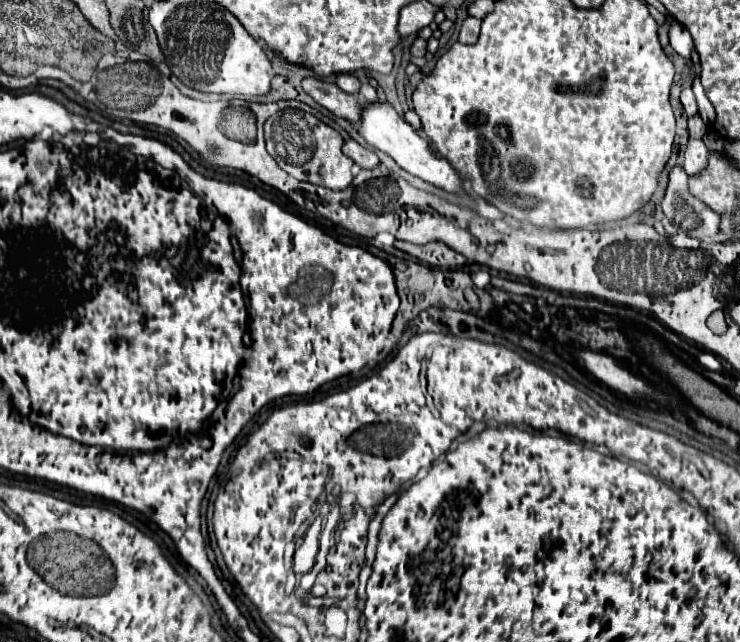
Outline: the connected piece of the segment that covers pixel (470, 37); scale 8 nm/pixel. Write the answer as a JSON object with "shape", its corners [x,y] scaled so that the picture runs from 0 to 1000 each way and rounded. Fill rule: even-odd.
{"shape":[[[632,26],[624,39],[624,48],[622,48],[622,58],[619,64],[622,67],[630,67],[630,70],[638,70],[646,64],[646,51],[649,51],[649,36],[643,26]]]}

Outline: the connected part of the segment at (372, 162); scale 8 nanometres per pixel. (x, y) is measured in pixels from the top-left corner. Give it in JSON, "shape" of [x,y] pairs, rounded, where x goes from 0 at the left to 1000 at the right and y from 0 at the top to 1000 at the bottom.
{"shape":[[[470,217],[465,226],[462,226],[462,235],[465,241],[470,241],[481,257],[486,257],[489,263],[505,263],[511,257],[511,245],[505,235],[489,229],[486,223],[481,223],[478,217]]]}

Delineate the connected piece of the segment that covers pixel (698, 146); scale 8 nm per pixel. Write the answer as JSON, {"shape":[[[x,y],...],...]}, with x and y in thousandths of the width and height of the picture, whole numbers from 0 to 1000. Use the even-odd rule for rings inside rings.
{"shape":[[[932,217],[924,235],[924,266],[930,273],[946,273],[957,260],[957,232],[949,217]]]}

